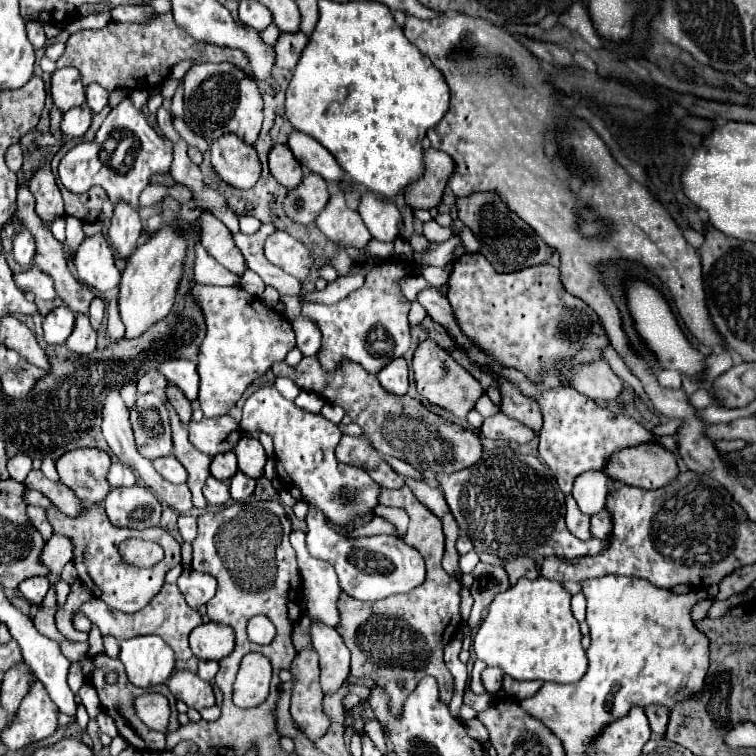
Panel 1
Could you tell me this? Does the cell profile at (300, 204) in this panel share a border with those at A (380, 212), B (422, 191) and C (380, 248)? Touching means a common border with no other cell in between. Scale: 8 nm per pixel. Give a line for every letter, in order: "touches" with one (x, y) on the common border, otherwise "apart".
A: apart
B: apart
C: apart

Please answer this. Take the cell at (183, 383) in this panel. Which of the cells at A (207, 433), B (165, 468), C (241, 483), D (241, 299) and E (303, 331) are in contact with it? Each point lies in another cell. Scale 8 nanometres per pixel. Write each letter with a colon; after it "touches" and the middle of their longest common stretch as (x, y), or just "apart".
A: apart
B: apart
C: apart
D: touches (199, 381)
E: apart

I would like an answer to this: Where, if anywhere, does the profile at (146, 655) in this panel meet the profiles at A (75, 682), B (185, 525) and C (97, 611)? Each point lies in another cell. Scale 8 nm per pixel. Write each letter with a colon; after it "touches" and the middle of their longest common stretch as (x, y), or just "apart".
A: apart
B: apart
C: touches (158, 636)

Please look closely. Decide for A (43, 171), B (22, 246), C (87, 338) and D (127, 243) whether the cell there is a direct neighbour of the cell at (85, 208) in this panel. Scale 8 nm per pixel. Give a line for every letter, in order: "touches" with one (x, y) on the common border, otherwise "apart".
A: touches (61, 196)
B: apart
C: apart
D: touches (111, 218)

